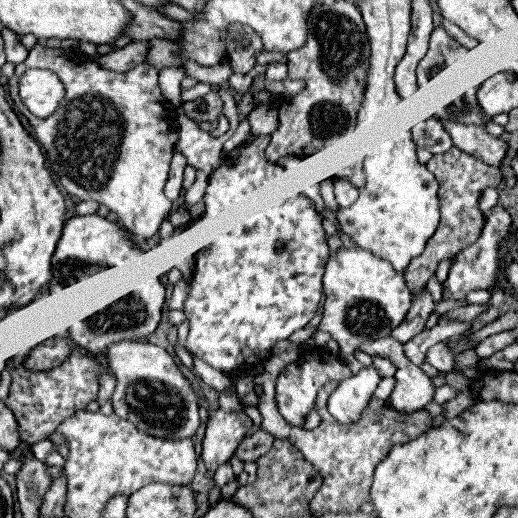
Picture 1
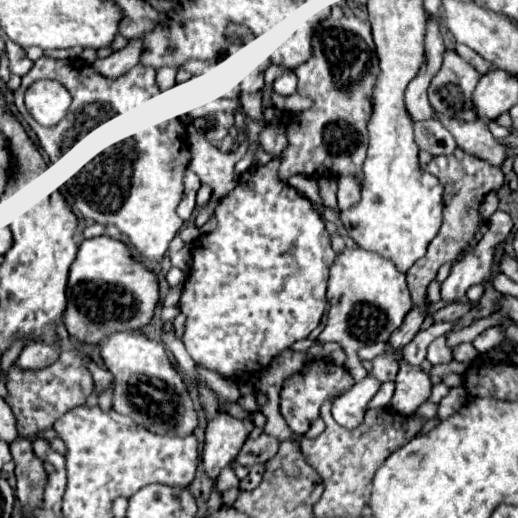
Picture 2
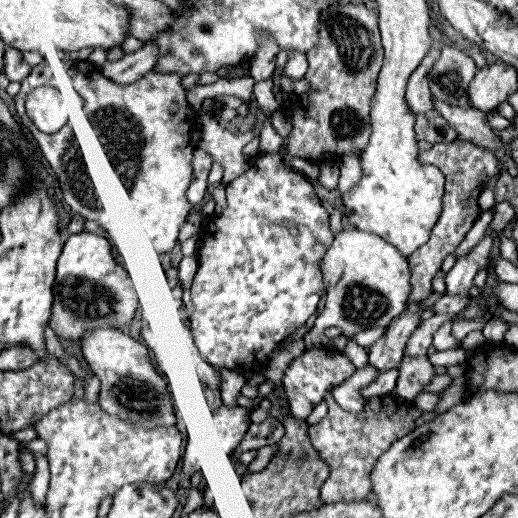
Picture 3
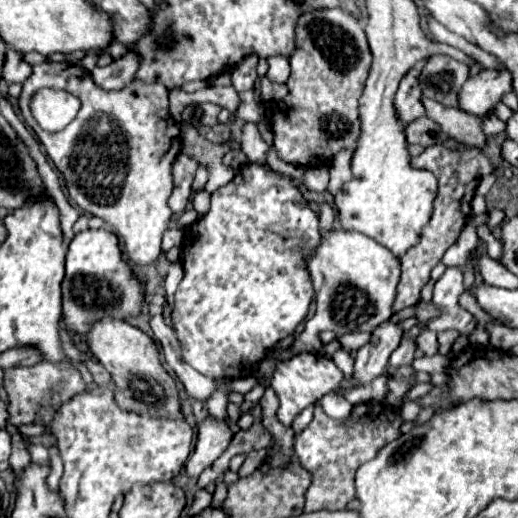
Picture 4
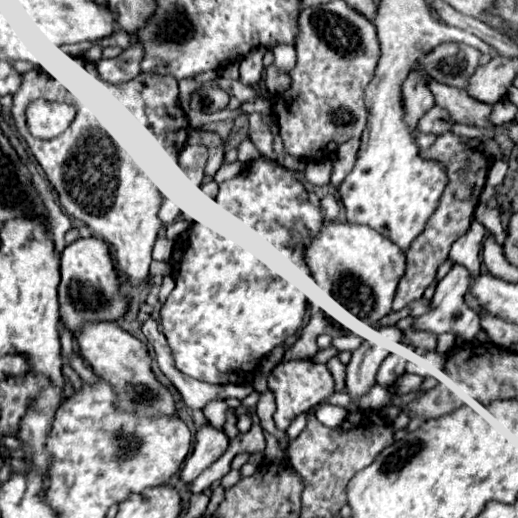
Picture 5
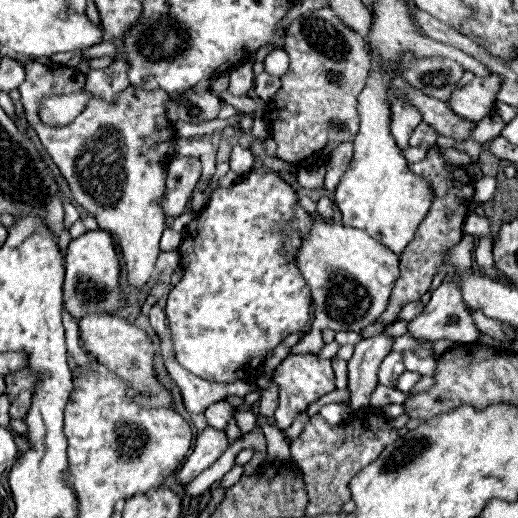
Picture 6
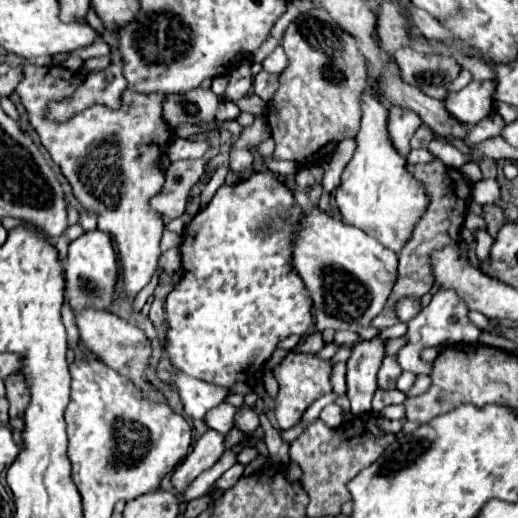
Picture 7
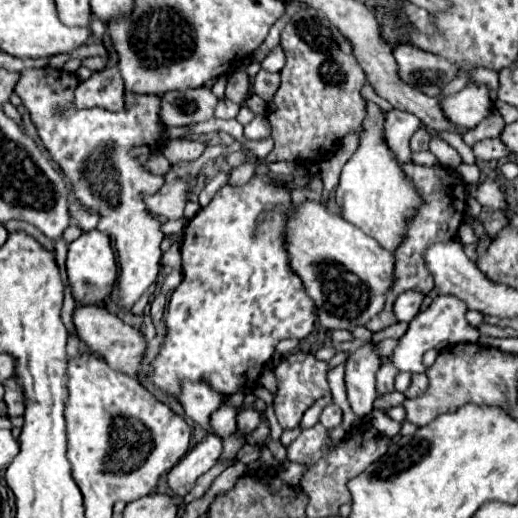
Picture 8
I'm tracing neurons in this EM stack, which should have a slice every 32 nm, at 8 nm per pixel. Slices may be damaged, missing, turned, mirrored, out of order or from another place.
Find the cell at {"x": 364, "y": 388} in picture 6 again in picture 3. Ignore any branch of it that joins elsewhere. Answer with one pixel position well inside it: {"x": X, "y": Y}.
{"x": 389, "y": 353}

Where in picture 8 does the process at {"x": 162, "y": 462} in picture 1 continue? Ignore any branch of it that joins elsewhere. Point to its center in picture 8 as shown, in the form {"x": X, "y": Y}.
{"x": 120, "y": 441}

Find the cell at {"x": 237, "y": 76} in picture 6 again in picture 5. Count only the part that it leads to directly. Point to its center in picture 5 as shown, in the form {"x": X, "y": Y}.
{"x": 251, "y": 69}

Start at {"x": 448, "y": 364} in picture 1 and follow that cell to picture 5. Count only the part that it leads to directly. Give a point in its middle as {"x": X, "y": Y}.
{"x": 426, "y": 342}

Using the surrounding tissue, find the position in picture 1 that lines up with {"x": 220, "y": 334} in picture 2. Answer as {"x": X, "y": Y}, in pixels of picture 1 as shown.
{"x": 219, "y": 334}

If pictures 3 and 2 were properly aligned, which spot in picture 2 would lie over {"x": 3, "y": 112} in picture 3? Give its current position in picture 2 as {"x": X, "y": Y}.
{"x": 3, "y": 107}

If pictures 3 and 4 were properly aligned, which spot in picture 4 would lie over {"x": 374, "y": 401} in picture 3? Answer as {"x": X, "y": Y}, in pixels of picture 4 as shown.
{"x": 362, "y": 406}

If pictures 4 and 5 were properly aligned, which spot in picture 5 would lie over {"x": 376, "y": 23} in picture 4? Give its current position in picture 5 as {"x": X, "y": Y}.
{"x": 386, "y": 12}

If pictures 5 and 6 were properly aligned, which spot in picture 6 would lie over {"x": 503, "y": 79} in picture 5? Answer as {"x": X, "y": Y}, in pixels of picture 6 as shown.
{"x": 490, "y": 94}

